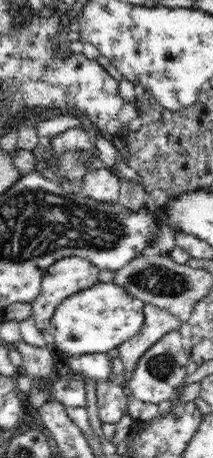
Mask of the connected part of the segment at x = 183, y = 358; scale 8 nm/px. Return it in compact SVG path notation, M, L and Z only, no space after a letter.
M179 331L166 332L156 344L148 348L136 362L136 368L128 381L130 392L134 398L147 404L159 405L161 402L170 401L176 388L182 385L187 377L186 370L191 354L188 353L188 341L183 340Z

